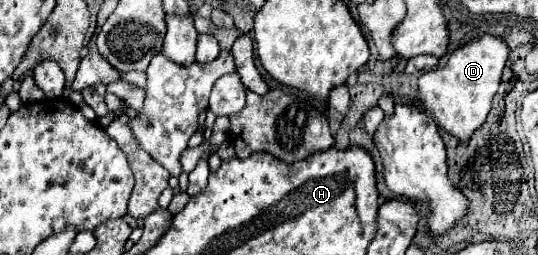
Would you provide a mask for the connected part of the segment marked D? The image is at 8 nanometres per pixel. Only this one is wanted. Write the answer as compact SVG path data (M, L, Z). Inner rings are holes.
M482 35L480 39L456 49L444 69L432 69L418 79L418 101L422 103L426 115L430 115L438 127L452 133L460 141L468 141L470 135L486 121L506 59L508 45L492 35Z

